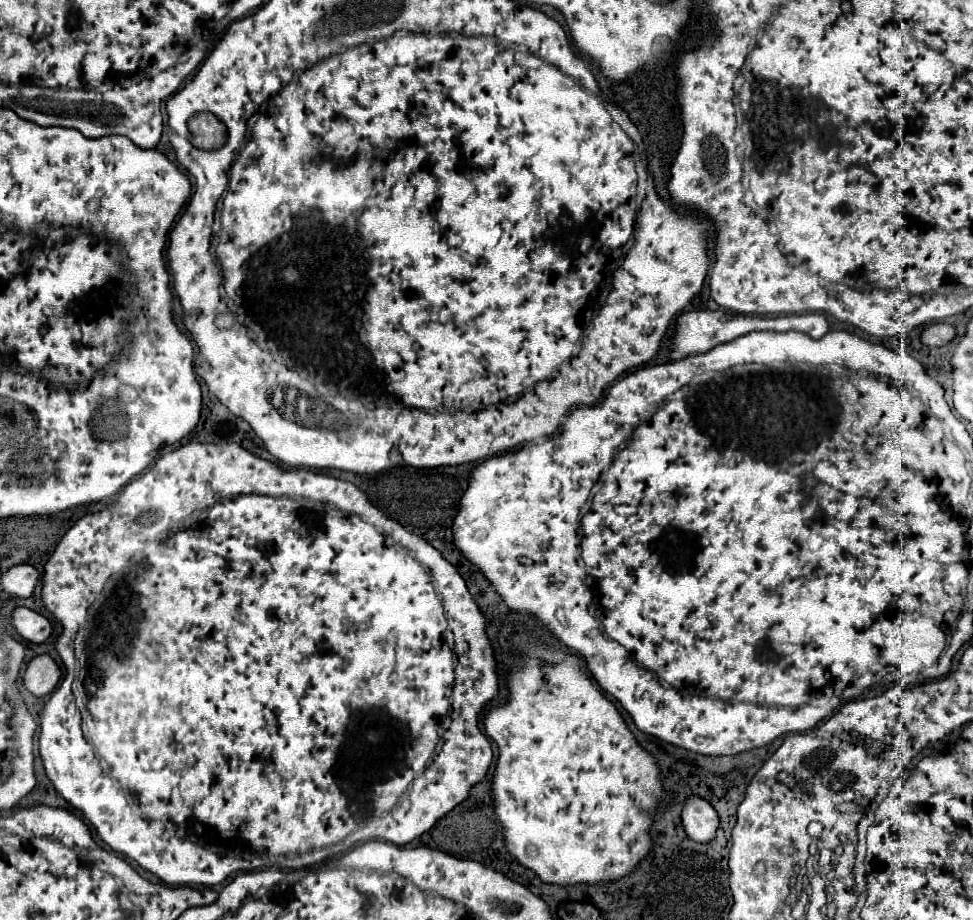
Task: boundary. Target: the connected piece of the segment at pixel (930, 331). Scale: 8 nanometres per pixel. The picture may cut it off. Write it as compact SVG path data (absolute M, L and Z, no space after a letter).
M928 324L922 334L920 334L920 342L926 346L944 346L946 342L950 342L956 336L954 326L950 324Z

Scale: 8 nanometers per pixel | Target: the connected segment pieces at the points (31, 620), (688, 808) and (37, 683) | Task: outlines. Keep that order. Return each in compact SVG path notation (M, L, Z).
M16 608L12 612L12 626L26 642L32 644L44 642L52 632L50 622L42 614L28 608Z
M690 796L682 808L682 824L688 838L696 842L710 842L716 836L718 814L708 800Z
M42 654L42 656L34 656L28 662L22 680L24 680L24 688L30 694L46 696L56 688L56 684L60 682L60 676L62 674L56 662L48 654Z

